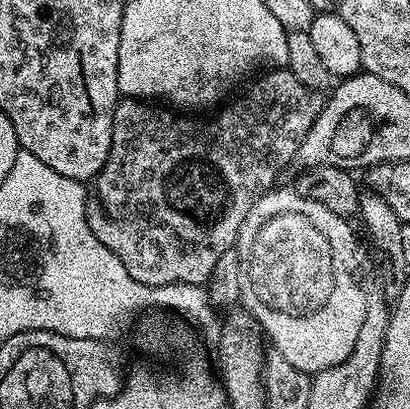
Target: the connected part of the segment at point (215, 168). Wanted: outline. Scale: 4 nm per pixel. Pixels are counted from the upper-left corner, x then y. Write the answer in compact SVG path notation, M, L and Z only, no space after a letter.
M269 69L262 75L265 75L262 79L254 78L252 80L254 83L249 95L235 100L226 111L219 112L217 119L211 120L205 128L197 127L197 123L193 119L176 119L171 112L160 111L157 108L160 106L139 99L122 98L113 110L111 149L100 175L95 180L97 199L101 202L105 215L90 214L89 228L91 233L95 233L95 237L99 237L99 241L103 241L103 245L107 245L107 249L111 249L111 253L115 253L115 257L119 257L119 261L123 261L123 269L127 269L127 273L131 273L131 277L135 277L135 281L151 288L163 287L172 283L208 284L209 278L212 277L212 269L218 264L219 257L227 249L235 247L241 227L245 224L245 218L249 216L251 208L270 190L268 187L276 181L281 166L284 163L286 166L299 149L307 129L311 129L315 117L321 112L322 96L316 91L307 89L307 85L295 81L295 77L288 69Z

